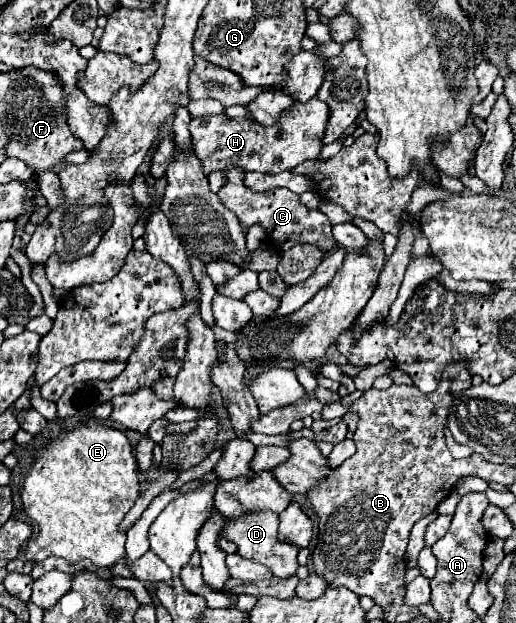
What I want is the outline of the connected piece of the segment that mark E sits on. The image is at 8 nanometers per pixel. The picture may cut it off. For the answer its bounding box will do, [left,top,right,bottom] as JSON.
[21,424,141,568]

